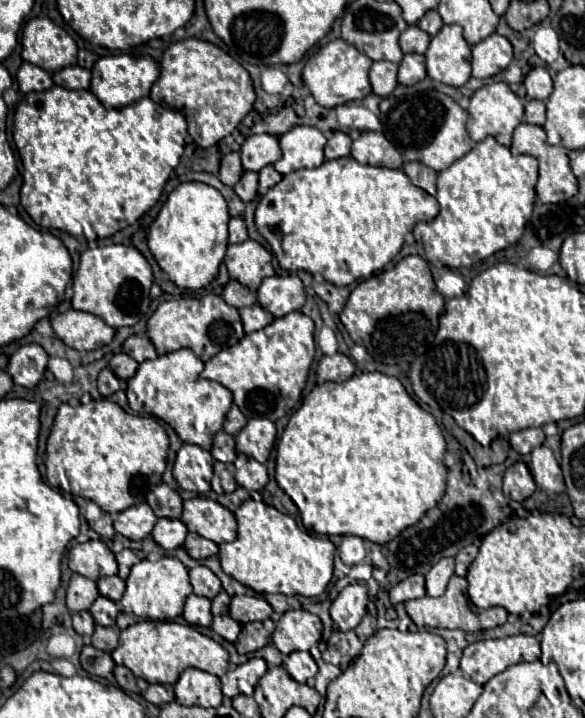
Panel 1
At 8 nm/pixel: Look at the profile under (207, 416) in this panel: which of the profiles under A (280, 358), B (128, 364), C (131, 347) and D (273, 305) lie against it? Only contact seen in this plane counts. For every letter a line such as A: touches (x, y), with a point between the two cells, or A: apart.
A: touches (216, 382)
B: touches (134, 374)
C: touches (149, 359)
D: apart

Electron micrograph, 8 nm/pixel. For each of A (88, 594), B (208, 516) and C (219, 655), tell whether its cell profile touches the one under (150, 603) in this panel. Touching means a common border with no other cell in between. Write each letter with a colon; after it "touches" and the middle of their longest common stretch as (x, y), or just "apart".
A: apart
B: apart
C: touches (155, 620)

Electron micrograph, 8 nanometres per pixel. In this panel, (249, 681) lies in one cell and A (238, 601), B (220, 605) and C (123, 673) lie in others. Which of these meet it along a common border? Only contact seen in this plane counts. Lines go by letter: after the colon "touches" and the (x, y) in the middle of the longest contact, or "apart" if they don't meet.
A: apart
B: apart
C: apart

